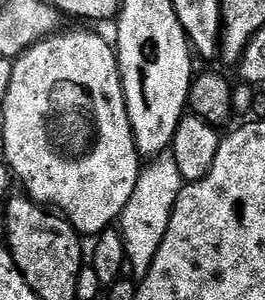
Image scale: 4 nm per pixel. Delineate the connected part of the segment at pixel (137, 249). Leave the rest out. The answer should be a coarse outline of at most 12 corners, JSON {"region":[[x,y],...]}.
{"region":[[173,155],[141,169],[120,217],[144,278],[184,187]]}

